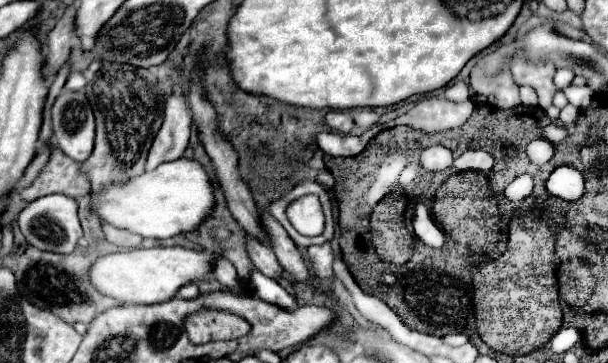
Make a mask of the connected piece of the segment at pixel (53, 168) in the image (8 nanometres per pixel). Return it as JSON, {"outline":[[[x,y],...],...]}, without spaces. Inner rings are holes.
{"outline":[[[52,149],[38,179],[26,187],[26,191],[20,191],[20,197],[24,201],[34,201],[50,193],[62,193],[72,199],[80,199],[88,195],[88,179],[80,173],[80,167],[82,163],[62,155],[58,149]]]}

